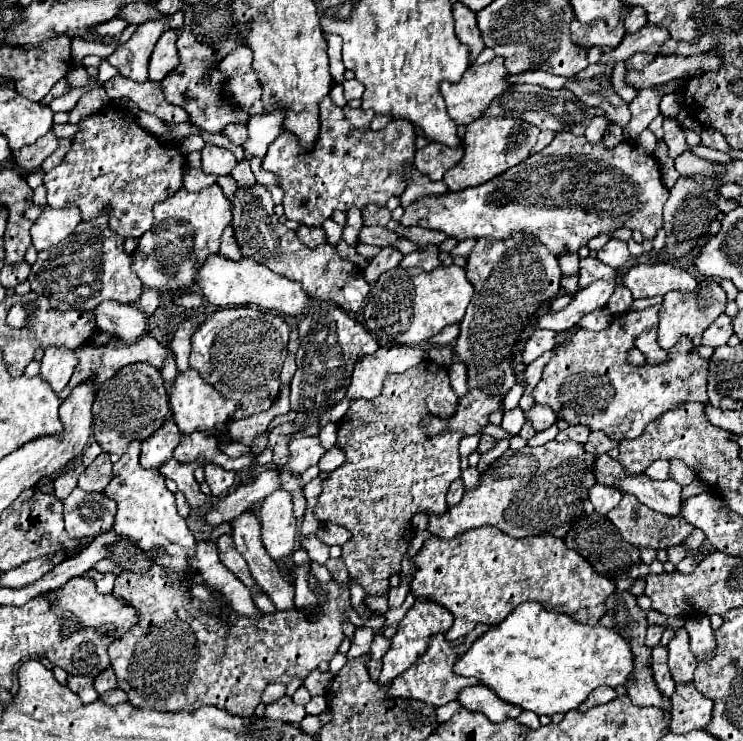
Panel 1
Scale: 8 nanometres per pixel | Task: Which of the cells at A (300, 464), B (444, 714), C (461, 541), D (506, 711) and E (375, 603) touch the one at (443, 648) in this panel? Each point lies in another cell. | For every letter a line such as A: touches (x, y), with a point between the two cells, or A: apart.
A: apart
B: touches (445, 703)
C: touches (449, 641)
D: touches (465, 687)
E: apart

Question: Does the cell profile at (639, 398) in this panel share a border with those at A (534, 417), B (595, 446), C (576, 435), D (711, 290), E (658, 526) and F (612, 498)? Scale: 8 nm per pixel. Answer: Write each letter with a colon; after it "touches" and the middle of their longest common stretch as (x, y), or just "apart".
A: touches (550, 407)
B: touches (605, 434)
C: touches (582, 425)
D: touches (677, 341)
E: apart
F: apart

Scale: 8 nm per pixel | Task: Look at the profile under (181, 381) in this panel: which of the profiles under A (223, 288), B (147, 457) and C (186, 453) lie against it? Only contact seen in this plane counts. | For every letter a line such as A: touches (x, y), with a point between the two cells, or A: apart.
A: apart
B: touches (176, 424)
C: touches (200, 430)

